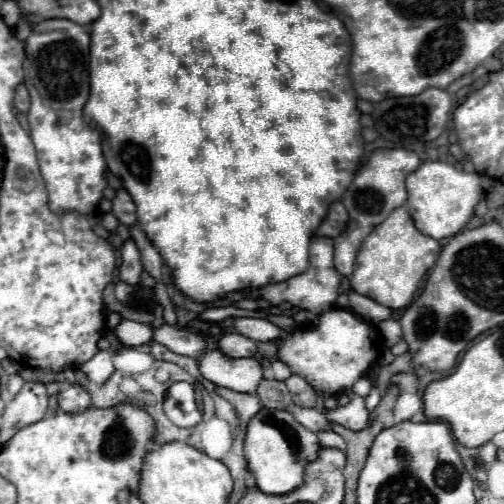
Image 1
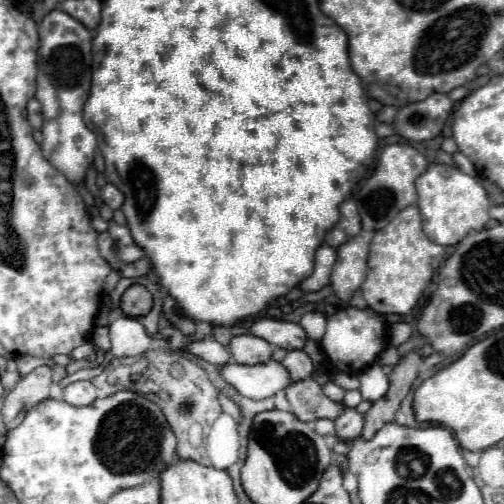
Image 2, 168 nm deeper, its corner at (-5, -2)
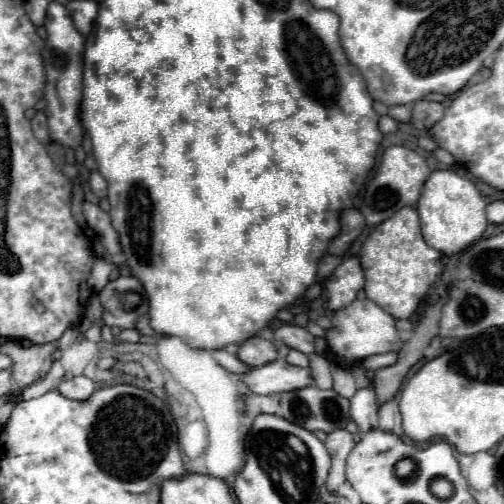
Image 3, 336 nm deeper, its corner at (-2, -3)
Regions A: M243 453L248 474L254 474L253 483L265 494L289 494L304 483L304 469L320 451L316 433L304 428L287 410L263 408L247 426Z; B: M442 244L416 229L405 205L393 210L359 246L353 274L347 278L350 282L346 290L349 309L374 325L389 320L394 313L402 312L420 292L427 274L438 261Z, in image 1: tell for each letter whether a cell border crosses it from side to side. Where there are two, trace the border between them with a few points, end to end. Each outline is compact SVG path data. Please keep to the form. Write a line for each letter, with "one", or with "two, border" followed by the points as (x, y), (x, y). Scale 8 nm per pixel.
A: one
B: two, border (348, 288), (371, 297), (394, 312)

